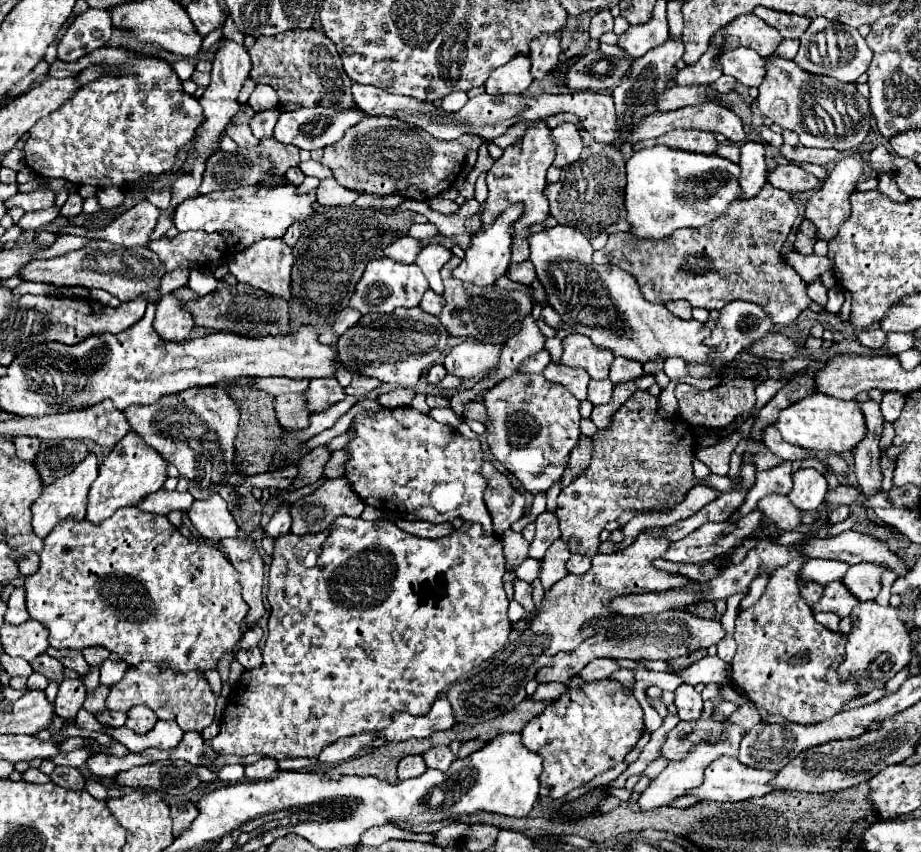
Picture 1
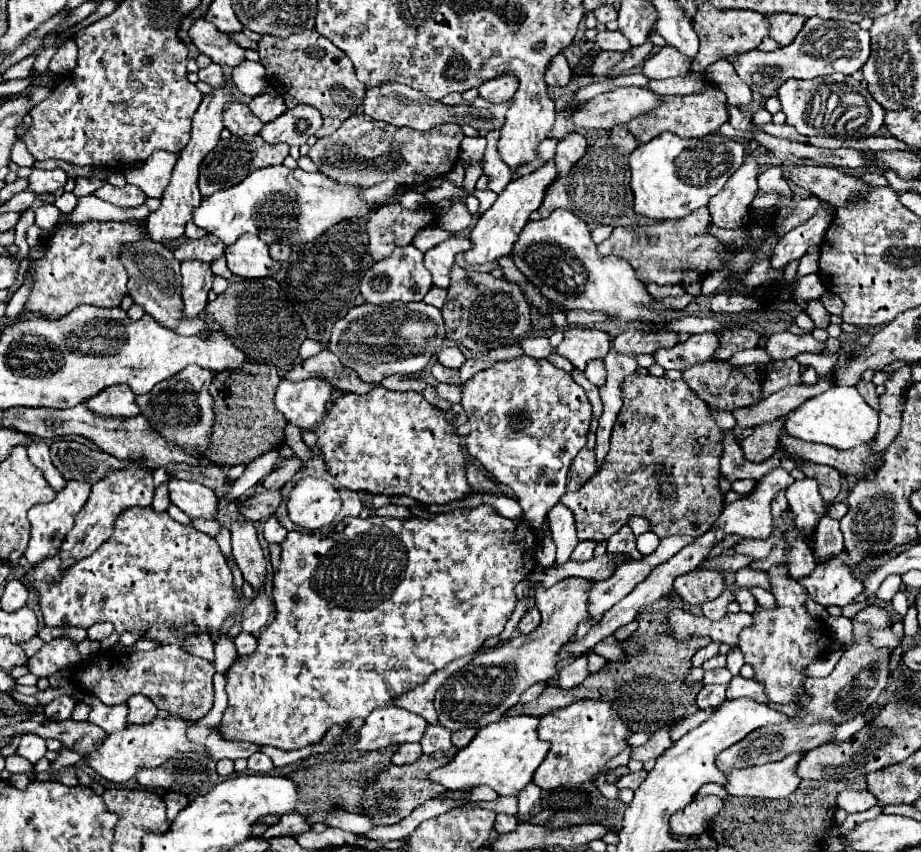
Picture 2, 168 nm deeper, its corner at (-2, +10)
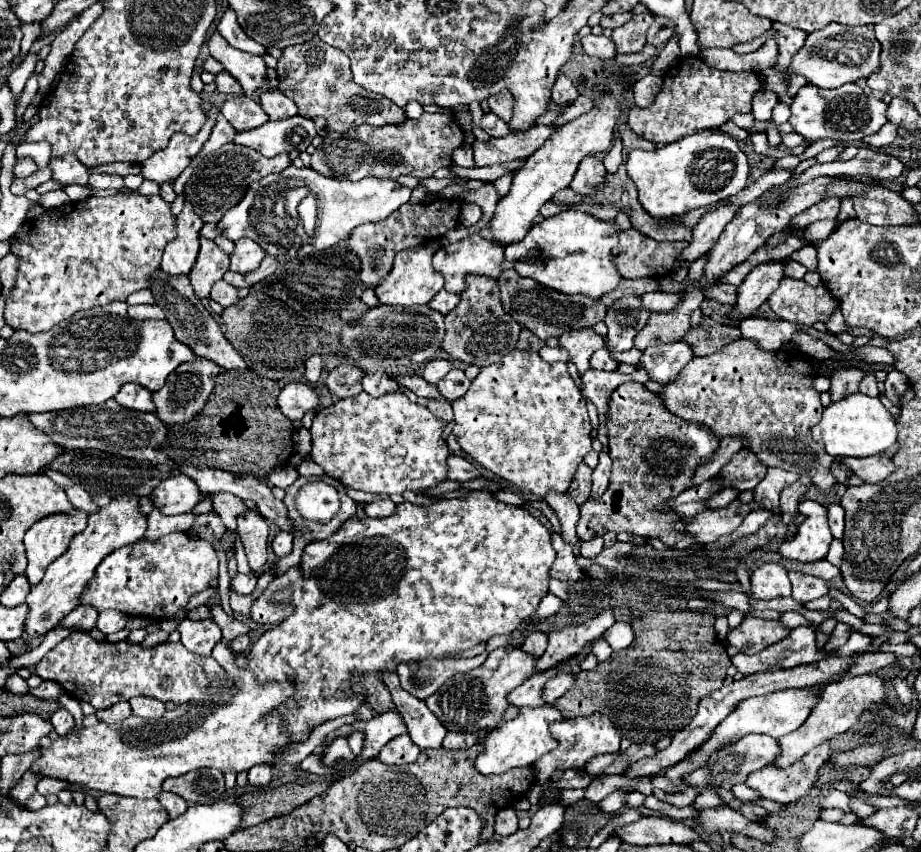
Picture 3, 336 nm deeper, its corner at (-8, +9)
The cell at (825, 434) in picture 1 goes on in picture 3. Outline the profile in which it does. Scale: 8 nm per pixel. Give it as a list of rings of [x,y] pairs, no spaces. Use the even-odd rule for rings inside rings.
[[[852,393],[840,401],[830,403],[824,409],[824,415],[816,429],[820,439],[824,441],[826,453],[830,453],[832,457],[870,457],[886,451],[892,443],[896,443],[894,417],[878,397],[868,397],[864,393]]]

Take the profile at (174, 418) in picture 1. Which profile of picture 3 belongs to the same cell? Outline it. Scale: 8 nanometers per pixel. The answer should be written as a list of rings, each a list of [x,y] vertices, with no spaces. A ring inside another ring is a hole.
[[[202,357],[182,363],[172,375],[168,375],[166,385],[160,391],[152,393],[152,401],[156,405],[156,417],[160,417],[166,425],[190,423],[206,407],[206,401],[214,389],[214,379],[220,373],[222,373],[222,369],[216,363],[202,359]]]

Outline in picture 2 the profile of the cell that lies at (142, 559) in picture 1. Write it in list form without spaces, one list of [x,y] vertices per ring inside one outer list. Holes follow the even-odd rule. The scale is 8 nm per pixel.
[[[130,508],[118,520],[114,534],[104,542],[90,558],[76,562],[66,574],[62,572],[56,584],[50,578],[58,578],[60,558],[58,554],[44,560],[24,578],[34,586],[40,596],[40,608],[46,626],[82,626],[88,628],[96,622],[112,622],[118,634],[132,632],[142,638],[152,638],[162,644],[182,644],[190,634],[220,630],[228,616],[236,616],[240,600],[232,584],[232,572],[222,556],[214,538],[198,532],[194,526],[184,526],[168,516],[168,512],[154,512],[152,508]]]

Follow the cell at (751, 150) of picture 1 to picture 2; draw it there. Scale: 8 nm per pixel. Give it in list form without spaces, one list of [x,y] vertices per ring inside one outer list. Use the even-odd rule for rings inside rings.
[[[746,156],[744,166],[740,166],[726,182],[722,192],[718,192],[708,202],[712,224],[718,228],[742,228],[748,224],[748,206],[758,192],[758,164],[754,156]]]

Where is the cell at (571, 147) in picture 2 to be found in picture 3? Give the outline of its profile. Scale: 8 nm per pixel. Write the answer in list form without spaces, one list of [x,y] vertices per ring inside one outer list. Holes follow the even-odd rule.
[[[594,153],[586,155],[578,165],[578,171],[574,173],[574,179],[572,179],[570,187],[578,193],[594,191],[602,183],[604,173],[606,173],[606,169],[604,169],[602,159],[598,159]]]

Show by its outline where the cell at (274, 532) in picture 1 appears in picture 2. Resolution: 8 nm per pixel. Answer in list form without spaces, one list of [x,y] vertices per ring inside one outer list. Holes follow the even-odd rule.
[[[268,518],[268,520],[264,522],[264,540],[266,540],[268,544],[272,544],[272,542],[280,544],[280,542],[286,538],[286,534],[288,534],[288,530],[282,528],[276,518]]]

